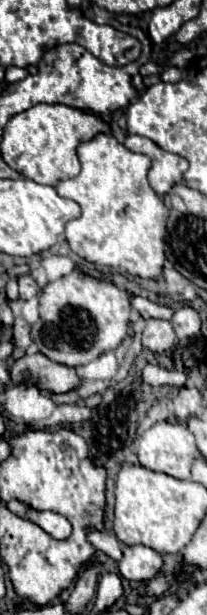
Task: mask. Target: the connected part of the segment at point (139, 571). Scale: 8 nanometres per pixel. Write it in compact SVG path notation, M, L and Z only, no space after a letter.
M127 546L119 562L121 576L135 582L151 580L161 568L163 568L161 554L147 546Z

